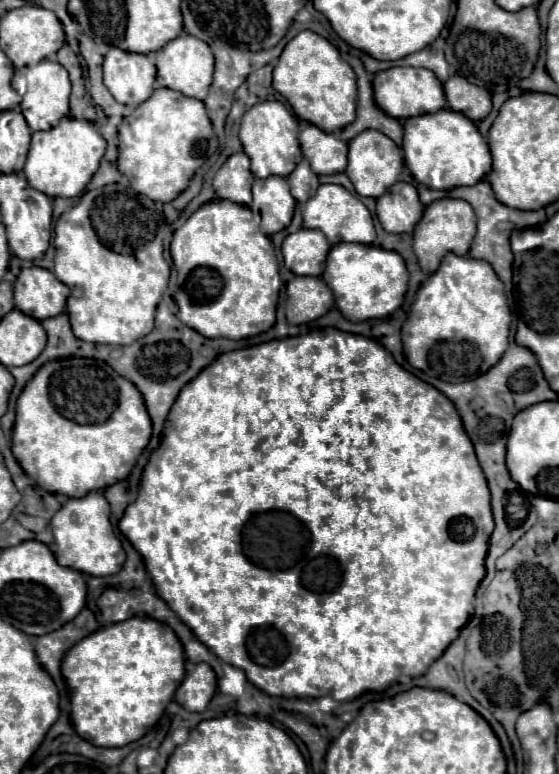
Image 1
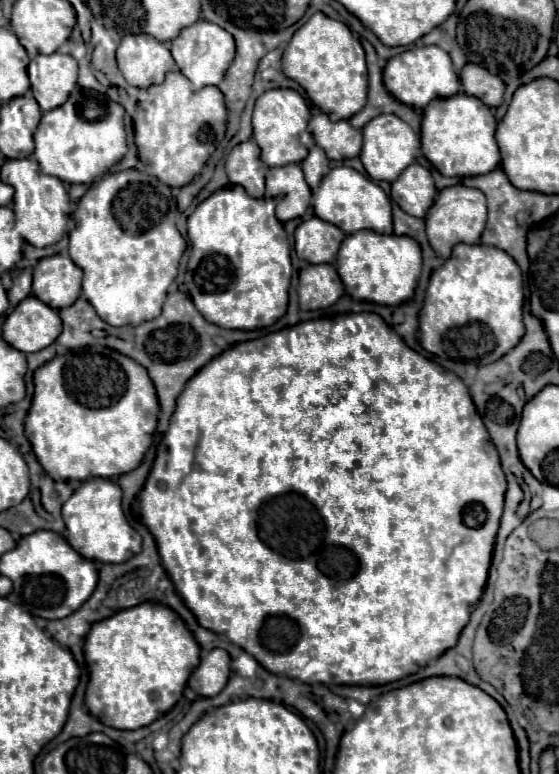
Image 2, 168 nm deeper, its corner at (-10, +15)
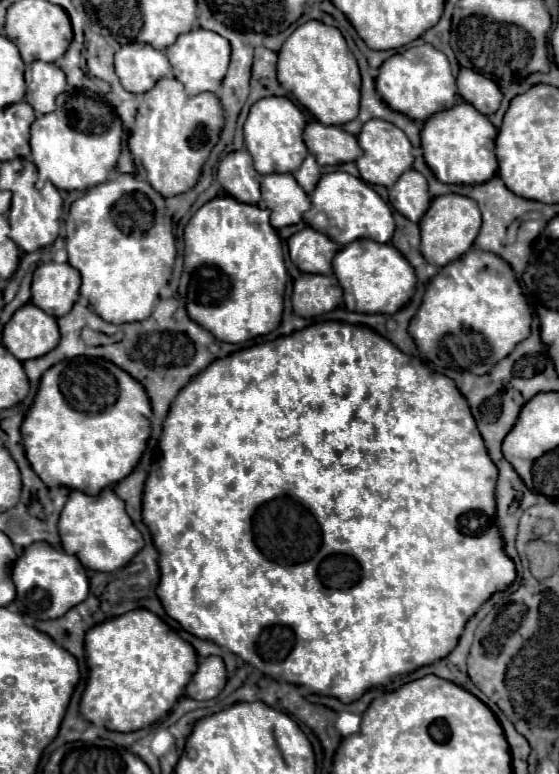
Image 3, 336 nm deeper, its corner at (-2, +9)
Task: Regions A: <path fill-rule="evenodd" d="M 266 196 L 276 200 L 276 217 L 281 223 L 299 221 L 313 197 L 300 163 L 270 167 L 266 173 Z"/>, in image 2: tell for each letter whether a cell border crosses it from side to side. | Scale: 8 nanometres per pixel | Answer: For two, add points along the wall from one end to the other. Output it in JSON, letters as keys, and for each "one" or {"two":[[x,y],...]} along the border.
{"A":"one"}

